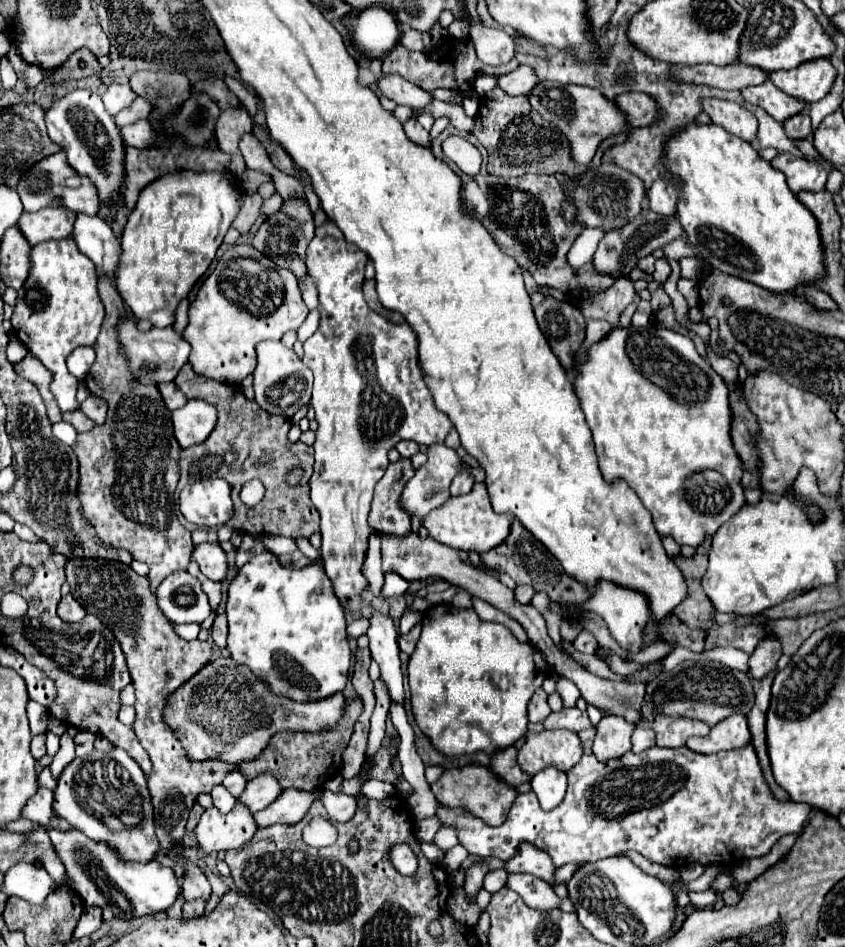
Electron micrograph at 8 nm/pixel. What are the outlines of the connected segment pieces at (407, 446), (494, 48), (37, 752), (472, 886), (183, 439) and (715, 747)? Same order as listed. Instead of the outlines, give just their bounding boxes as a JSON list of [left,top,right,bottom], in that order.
[[396,440,420,458],[470,22,514,66],[32,734,46,760],[464,864,488,902],[172,400,218,448],[686,714,750,754]]

